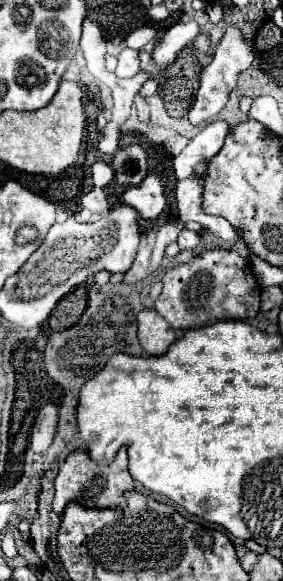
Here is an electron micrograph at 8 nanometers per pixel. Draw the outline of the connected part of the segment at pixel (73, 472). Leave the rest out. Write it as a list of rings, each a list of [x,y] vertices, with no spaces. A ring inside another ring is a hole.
[[[122,447],[122,451],[118,451],[114,463],[102,465],[102,467],[98,467],[86,455],[86,451],[76,451],[76,453],[68,455],[68,459],[64,461],[64,465],[60,467],[60,471],[54,479],[56,495],[54,495],[54,501],[52,501],[52,509],[54,509],[56,515],[62,515],[66,505],[76,501],[76,497],[78,497],[80,505],[94,505],[94,509],[124,507],[126,505],[124,493],[132,491],[132,487],[134,487],[134,481],[130,479],[130,473],[128,473],[128,455],[126,455],[124,447]]]

